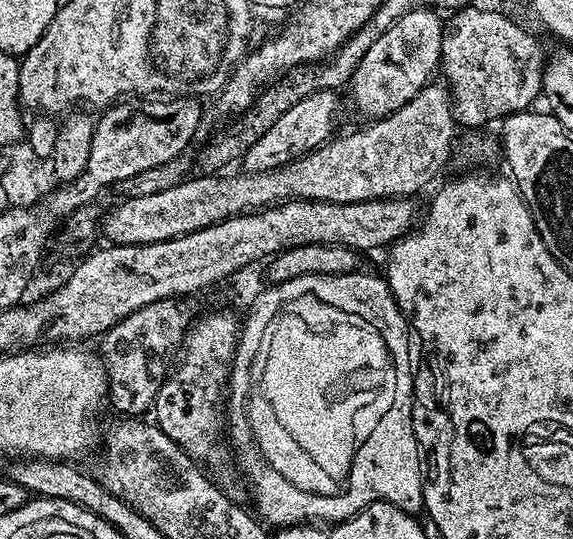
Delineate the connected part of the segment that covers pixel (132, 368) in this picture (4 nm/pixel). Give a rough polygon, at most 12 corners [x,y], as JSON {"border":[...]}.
{"border":[[175,297],[99,338],[108,396],[144,415],[194,324]]}

